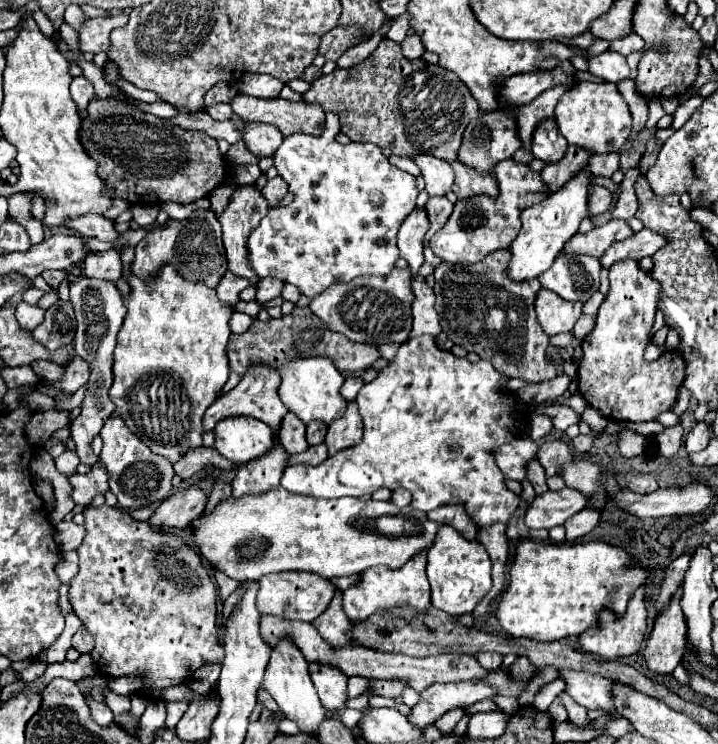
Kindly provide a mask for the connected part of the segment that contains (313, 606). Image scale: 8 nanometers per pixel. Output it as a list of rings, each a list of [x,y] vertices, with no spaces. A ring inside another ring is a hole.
[[[277,572],[267,574],[259,580],[259,592],[257,592],[257,610],[261,614],[273,614],[277,618],[285,620],[303,620],[313,622],[317,616],[321,616],[329,602],[333,600],[333,594],[339,588],[319,574],[307,574],[307,572]]]

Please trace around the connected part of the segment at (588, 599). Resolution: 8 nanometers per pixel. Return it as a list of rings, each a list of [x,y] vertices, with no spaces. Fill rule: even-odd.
[[[525,540],[519,542],[517,554],[509,572],[509,586],[499,602],[497,618],[503,630],[515,638],[525,636],[537,642],[563,640],[567,636],[579,636],[591,628],[599,628],[601,610],[611,610],[615,616],[623,616],[633,592],[641,588],[648,573],[637,566],[631,554],[621,546],[611,546],[605,542],[583,542],[583,544],[549,544]]]

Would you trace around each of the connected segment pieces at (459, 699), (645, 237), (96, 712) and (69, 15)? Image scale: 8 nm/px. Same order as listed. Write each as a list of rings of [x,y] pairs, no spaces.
[[[455,682],[455,684],[431,684],[421,692],[421,698],[417,706],[413,706],[413,712],[409,716],[409,722],[413,722],[419,728],[427,728],[437,718],[441,718],[447,710],[455,706],[471,706],[477,700],[485,700],[493,696],[495,690],[491,686],[483,686],[483,682]]]
[[[641,230],[635,232],[631,238],[623,240],[623,242],[615,242],[603,256],[601,256],[601,264],[605,268],[609,268],[611,264],[615,264],[617,260],[623,258],[635,258],[641,260],[645,256],[653,256],[657,250],[661,250],[667,244],[667,238],[663,234],[657,234],[653,230]]]
[[[83,690],[83,694],[87,696],[87,704],[89,704],[89,708],[91,708],[93,720],[95,720],[99,726],[109,726],[109,724],[113,724],[113,712],[111,712],[105,704],[95,702],[95,700],[93,700],[85,690]]]
[[[69,6],[69,10],[65,12],[65,22],[71,26],[71,28],[81,28],[83,20],[87,20],[85,12],[79,8],[79,6]]]

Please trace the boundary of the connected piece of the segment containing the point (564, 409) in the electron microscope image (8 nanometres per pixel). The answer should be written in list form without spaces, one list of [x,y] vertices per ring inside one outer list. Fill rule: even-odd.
[[[537,406],[535,412],[541,412],[541,414],[547,414],[553,418],[553,424],[557,430],[565,432],[571,424],[577,424],[581,420],[581,416],[577,416],[577,412],[571,408],[571,406],[551,406],[551,408],[543,408],[543,406]]]

